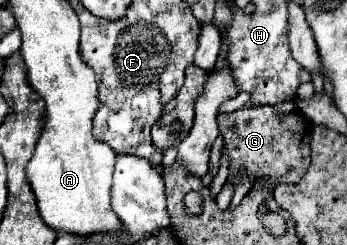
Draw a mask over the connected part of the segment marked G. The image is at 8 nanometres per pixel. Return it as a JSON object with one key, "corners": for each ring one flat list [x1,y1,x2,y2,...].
{"corners":[[270,105,242,107,228,115,220,113,218,127,224,139,222,155,228,157,228,181,232,181,232,177,236,177,242,169,236,183,232,183,234,187,240,187,246,179,252,179,252,183,264,181,268,189,282,183,298,183,310,167,312,127,308,127,308,121,298,111,282,115]]}

